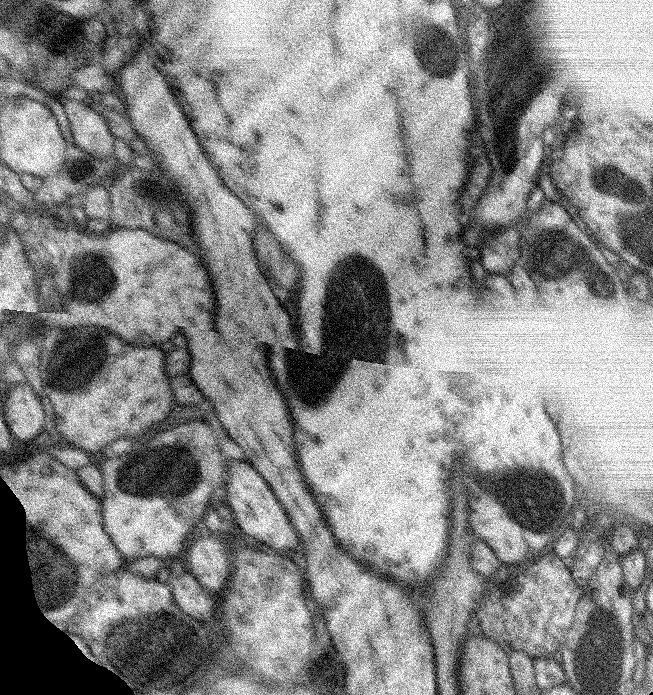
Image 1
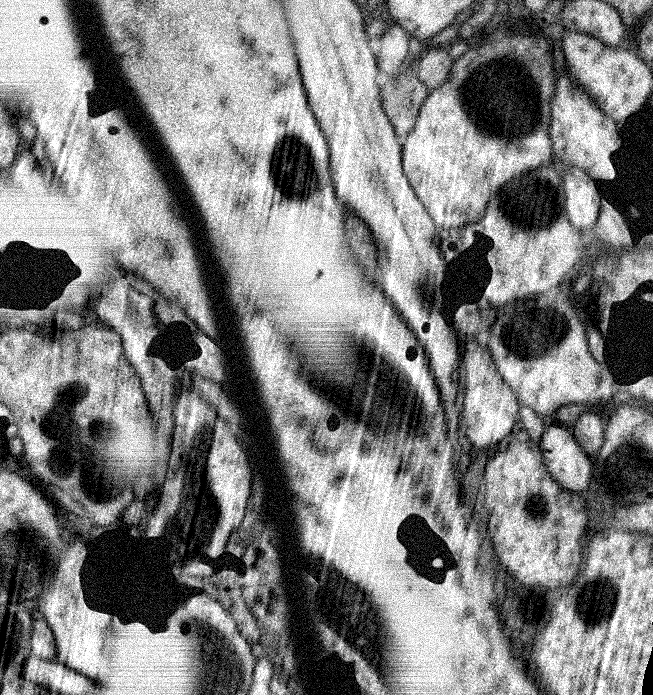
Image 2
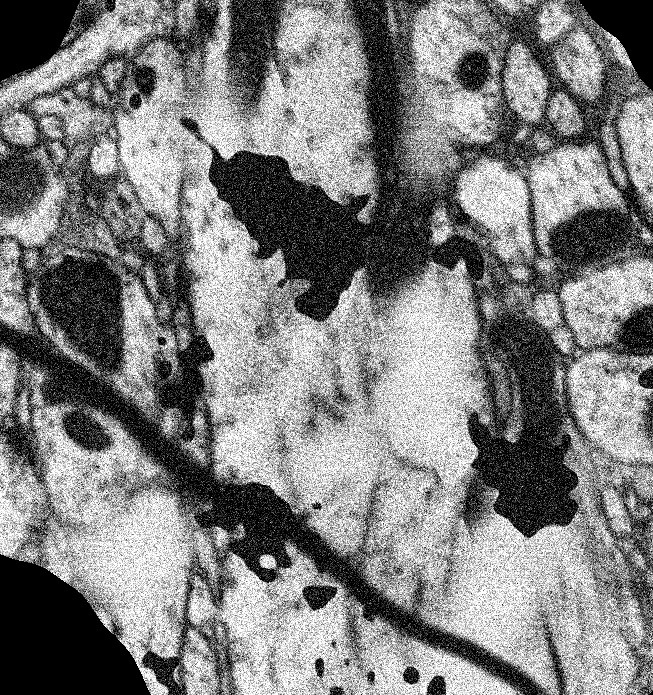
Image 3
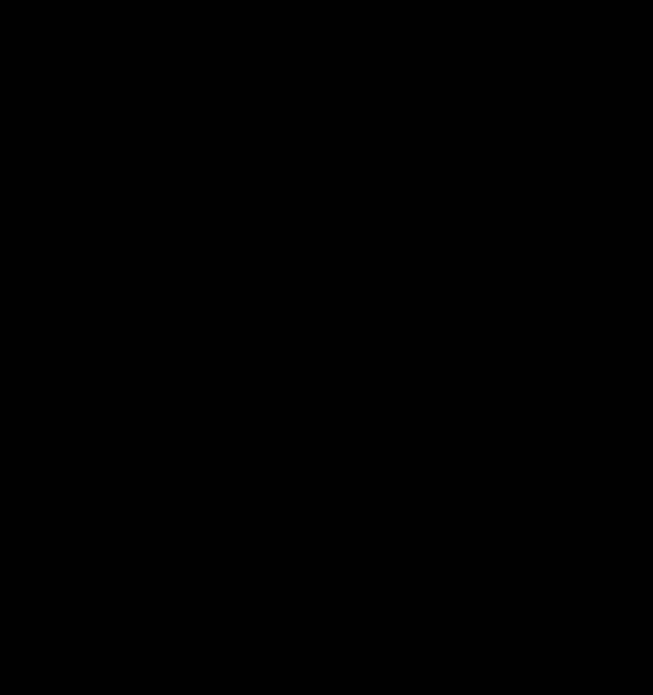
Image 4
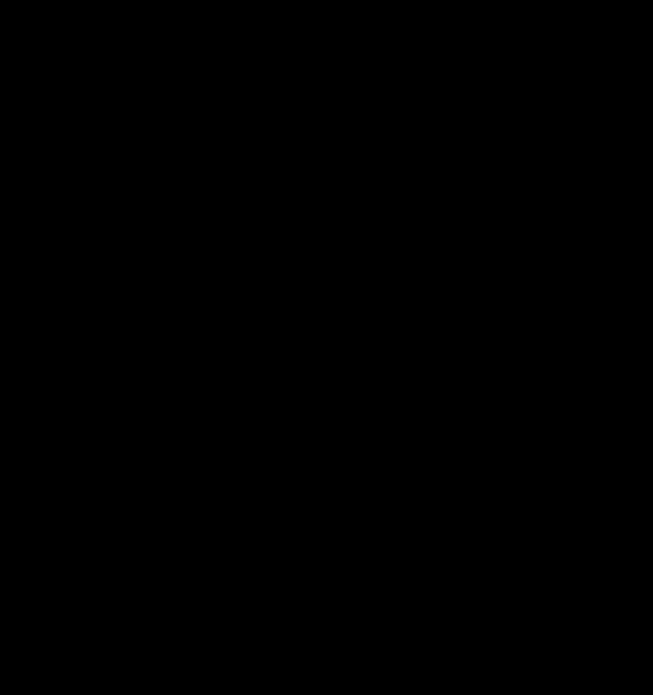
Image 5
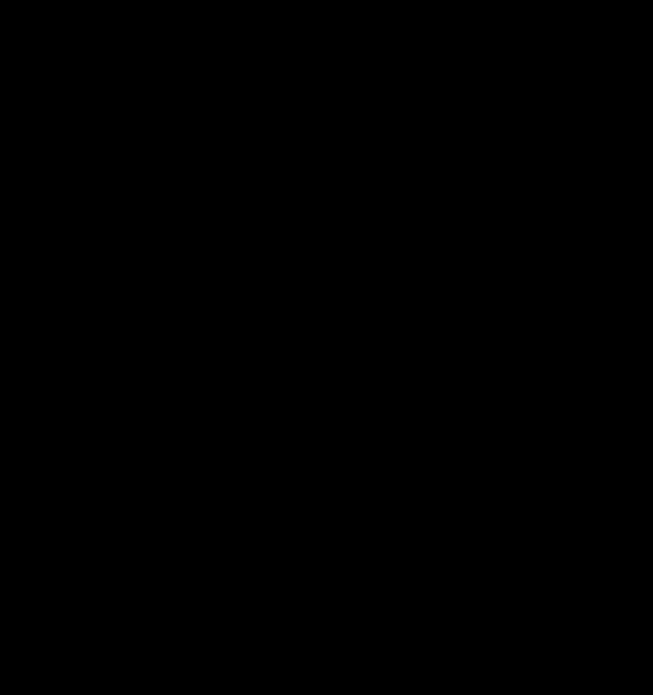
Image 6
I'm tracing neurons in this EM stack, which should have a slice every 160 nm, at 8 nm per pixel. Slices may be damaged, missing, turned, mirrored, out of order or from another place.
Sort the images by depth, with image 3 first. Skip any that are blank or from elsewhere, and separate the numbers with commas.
3, 2, 1

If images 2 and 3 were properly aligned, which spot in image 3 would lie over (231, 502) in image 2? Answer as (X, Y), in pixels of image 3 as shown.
(123, 300)

